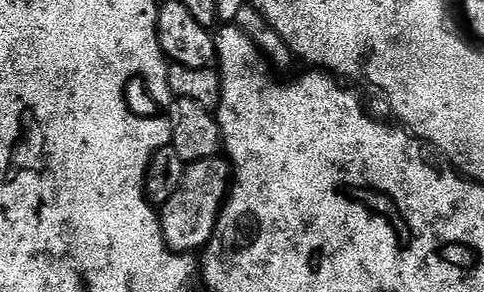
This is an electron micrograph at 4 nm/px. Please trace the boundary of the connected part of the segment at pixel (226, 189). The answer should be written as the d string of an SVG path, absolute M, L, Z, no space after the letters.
M225 156L191 161L185 166L182 181L175 193L169 194L161 202L160 220L166 245L172 253L194 255L205 250L206 244L216 231L222 206L226 204L226 194L230 192L232 166Z

